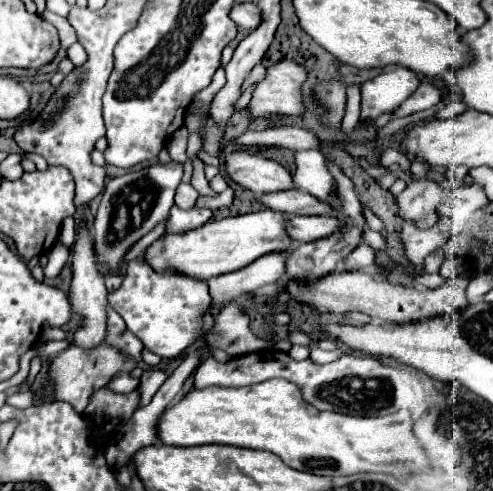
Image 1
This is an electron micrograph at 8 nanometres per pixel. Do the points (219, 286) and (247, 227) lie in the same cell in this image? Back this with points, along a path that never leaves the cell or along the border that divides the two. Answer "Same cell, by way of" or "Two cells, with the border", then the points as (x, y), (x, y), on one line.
Two cells, with the border (207, 282), (212, 277), (219, 277), (224, 275), (224, 273), (243, 269), (268, 253), (287, 251), (293, 247)

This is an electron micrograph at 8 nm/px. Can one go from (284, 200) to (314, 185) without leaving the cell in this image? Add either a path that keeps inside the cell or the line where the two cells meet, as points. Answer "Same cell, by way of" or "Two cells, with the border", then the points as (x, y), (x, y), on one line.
Two cells, with the border (293, 188), (299, 189), (303, 193), (309, 193), (309, 195), (317, 197), (319, 200), (324, 200), (333, 208)

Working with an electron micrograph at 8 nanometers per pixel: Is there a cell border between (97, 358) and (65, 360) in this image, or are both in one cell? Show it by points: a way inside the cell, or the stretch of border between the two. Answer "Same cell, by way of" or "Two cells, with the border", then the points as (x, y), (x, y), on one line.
Same cell, by way of (81, 360)

